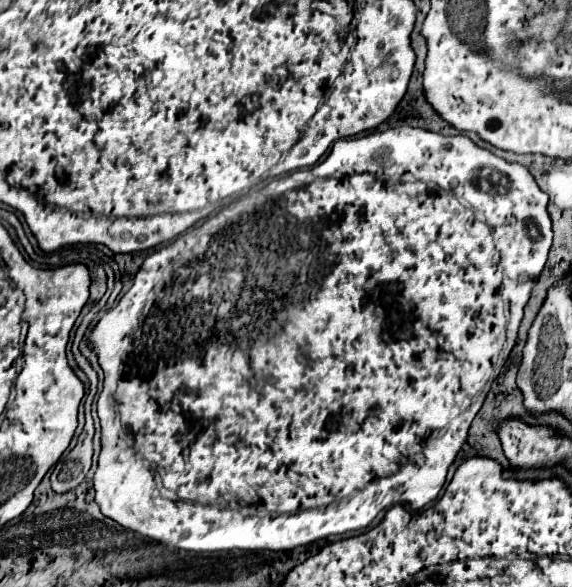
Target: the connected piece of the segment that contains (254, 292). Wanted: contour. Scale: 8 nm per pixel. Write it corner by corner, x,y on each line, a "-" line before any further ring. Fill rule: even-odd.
401,126
401,128
391,128
385,132
373,132
361,138
349,138
349,140
339,140
333,144
329,156
309,168
309,170
296,170
295,172
286,172
277,175
277,180
269,182
267,186
259,188
257,192
251,192
249,196
231,202
227,206
227,216
223,216
221,212
207,218
199,228
193,228
189,232
185,232
183,236
179,236
175,242
171,242
169,246
159,248
157,252
153,252
151,256
145,258
141,270
135,274
135,282
129,288
129,292
119,300
119,304
109,310
93,328
91,336
89,336
89,346
93,348
93,352
99,358
99,366
103,368
103,372
111,378
105,378
105,386
103,392
99,396
97,402
97,410
99,410
99,420
101,420
101,454
99,454
99,462
97,462
97,472
93,476
93,486
95,486
95,502
99,504
101,512
109,518
113,518
115,522
119,522
121,526
139,532
143,536
149,536
157,542
181,548
181,550
189,550
189,552
217,552
217,550
291,550
297,546
305,546
311,544
315,540
327,538
327,536
335,536
335,534
345,534
345,532
353,532
353,530
365,530
379,512
395,506
395,504
403,504
411,510
421,510
423,506
431,504
443,484
445,484
445,476
447,476
447,468
453,464
457,452
461,450
463,442
467,440
469,434
469,426
475,418
475,414
479,412
479,408
483,406
485,394
489,392
489,384
499,376
499,372
503,370
515,340
517,340
517,328
521,324
523,318
523,308
531,296
533,286
537,284
545,262
547,262
547,254
553,242
553,232
551,232
551,218
547,212
547,202
549,196
539,190
535,178
531,176
531,172
521,166
521,164
509,164
503,158
497,158
495,154
491,154
485,148
475,146
467,136
457,136
457,142
451,148
445,148
445,136
423,130
423,128
413,128
413,126

